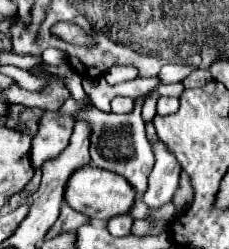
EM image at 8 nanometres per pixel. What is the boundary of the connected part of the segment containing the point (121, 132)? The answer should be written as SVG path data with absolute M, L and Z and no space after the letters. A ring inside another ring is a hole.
M39 63L39 65L35 65L35 67L29 69L29 71L31 71L31 73L33 73L33 71L47 71L49 77L59 77L59 79L63 79L63 81L67 83L67 89L71 91L71 97L73 97L75 101L79 101L79 103L85 105L85 107L79 109L73 117L75 117L77 121L85 121L85 123L89 125L89 129L91 129L91 147L89 147L89 151L91 151L91 161L93 161L93 165L99 167L99 169L109 169L109 171L115 171L115 173L123 175L123 177L135 187L137 199L135 199L135 205L133 205L133 209L131 209L132 217L134 219L148 219L151 217L153 220L161 220L162 222L171 220L176 214L176 208L172 202L168 203L168 208L149 209L149 207L141 201L141 197L143 197L143 193L145 193L145 189L147 189L147 177L149 177L151 167L153 167L153 163L155 163L153 151L151 151L151 143L149 143L149 139L147 139L147 135L145 135L145 125L143 125L143 119L141 119L141 107L143 107L143 103L145 103L145 97L135 99L135 107L133 107L133 111L127 113L127 115L105 113L105 111L101 111L101 109L97 109L95 105L89 103L87 93L85 93L83 87L81 87L81 77L75 73L75 69L73 69L69 63L63 63L63 65L57 65L57 67L49 67L49 65L45 65L45 63Z

